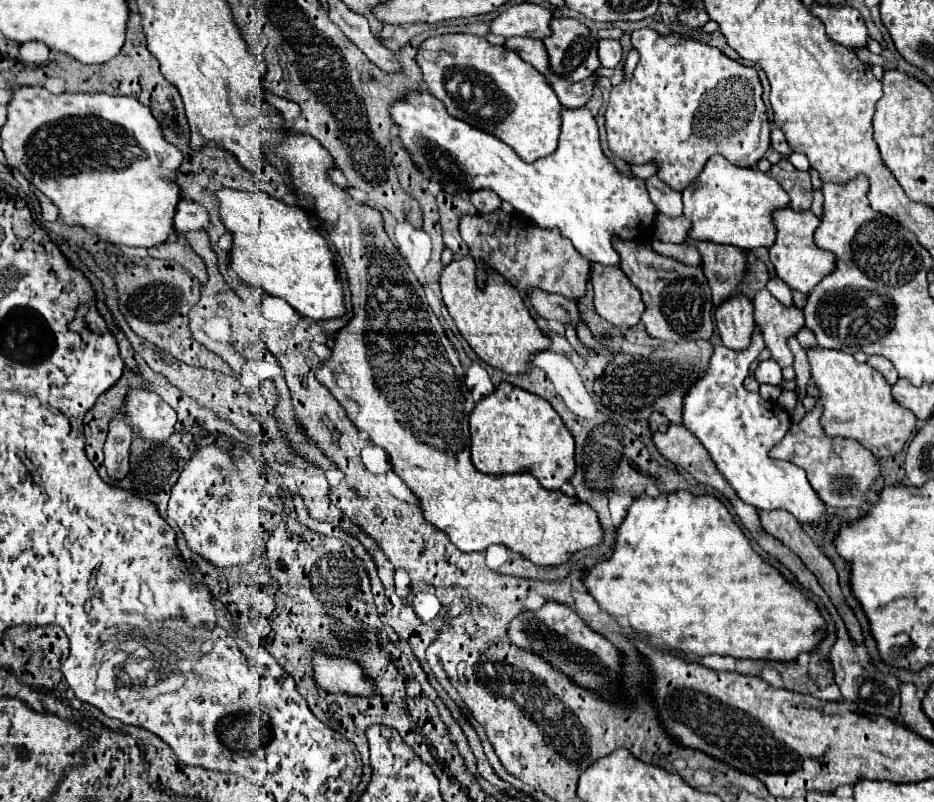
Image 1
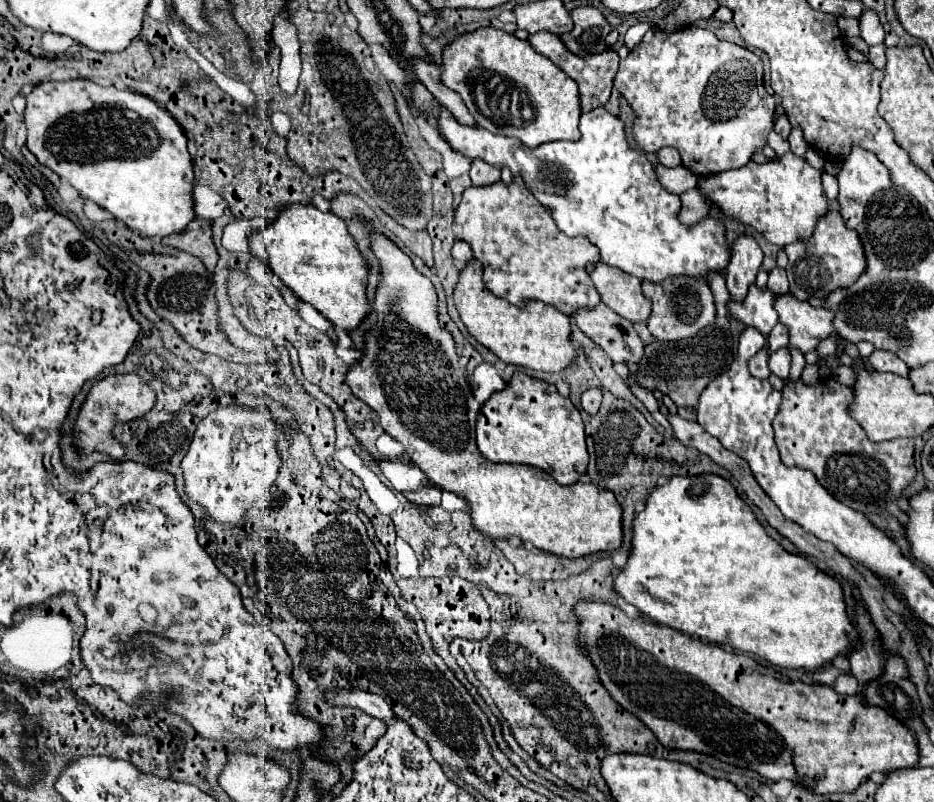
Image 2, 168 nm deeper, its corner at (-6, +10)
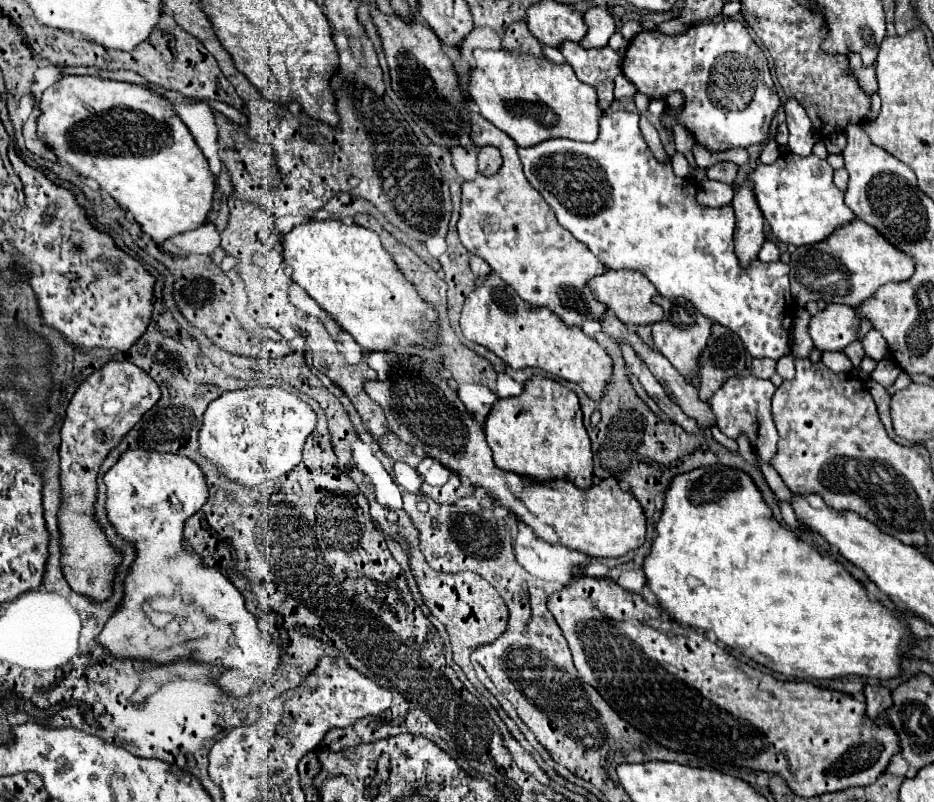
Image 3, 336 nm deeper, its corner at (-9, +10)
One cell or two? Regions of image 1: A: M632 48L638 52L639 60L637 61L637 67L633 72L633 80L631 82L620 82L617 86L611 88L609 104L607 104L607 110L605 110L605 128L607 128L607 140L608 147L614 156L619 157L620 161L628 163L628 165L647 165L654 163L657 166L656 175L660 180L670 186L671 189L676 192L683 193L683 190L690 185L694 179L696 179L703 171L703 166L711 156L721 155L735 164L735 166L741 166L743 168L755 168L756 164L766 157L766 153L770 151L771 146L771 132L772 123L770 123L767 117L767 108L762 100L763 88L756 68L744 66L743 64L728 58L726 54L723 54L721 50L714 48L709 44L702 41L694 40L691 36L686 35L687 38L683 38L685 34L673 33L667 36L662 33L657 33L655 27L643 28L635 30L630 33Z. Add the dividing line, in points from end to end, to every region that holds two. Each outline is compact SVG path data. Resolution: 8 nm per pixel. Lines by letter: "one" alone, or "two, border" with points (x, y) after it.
A: one

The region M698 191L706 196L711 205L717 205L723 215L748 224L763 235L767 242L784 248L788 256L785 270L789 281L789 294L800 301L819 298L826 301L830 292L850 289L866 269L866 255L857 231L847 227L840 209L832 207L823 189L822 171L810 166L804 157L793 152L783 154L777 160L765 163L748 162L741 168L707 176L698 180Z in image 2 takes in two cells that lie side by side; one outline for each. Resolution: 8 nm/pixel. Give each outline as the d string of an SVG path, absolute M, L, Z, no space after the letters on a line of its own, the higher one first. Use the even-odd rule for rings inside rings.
M793 152L783 154L777 160L765 163L748 162L741 168L707 176L698 180L698 191L706 196L711 205L717 205L723 215L729 216L748 224L763 235L767 242L780 248L797 242L806 242L813 235L822 217L828 215L832 205L823 189L822 171L810 166L804 157L796 156Z
M831 207L828 215L819 220L815 232L806 242L789 244L784 248L788 256L785 270L789 281L789 294L800 301L819 298L826 301L830 292L850 289L850 285L861 277L866 269L866 255L857 231L847 227L840 209Z

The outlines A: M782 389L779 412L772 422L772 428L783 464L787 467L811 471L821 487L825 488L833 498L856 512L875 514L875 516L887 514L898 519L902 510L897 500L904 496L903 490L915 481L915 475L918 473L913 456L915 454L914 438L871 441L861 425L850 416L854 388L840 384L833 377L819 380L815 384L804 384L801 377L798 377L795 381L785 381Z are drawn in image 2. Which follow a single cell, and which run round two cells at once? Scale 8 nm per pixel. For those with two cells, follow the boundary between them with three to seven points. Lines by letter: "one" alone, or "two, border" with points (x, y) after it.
A: one

